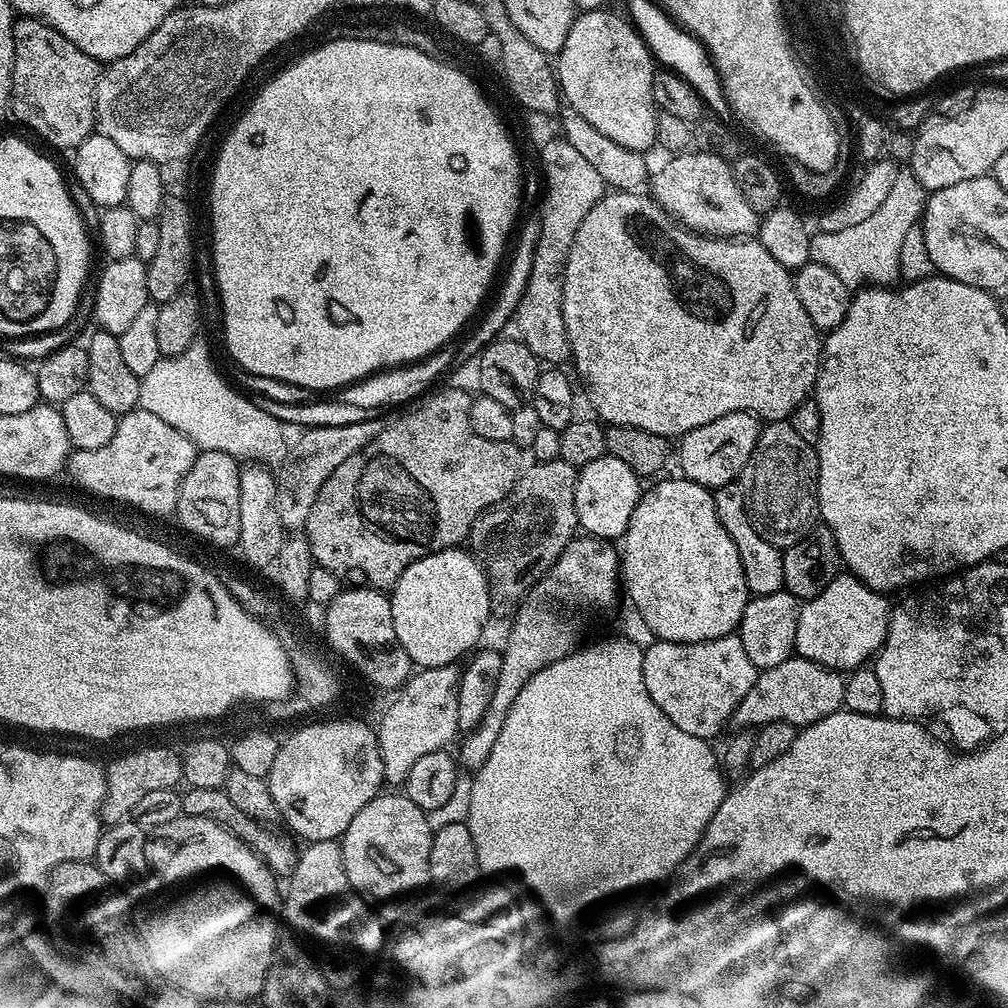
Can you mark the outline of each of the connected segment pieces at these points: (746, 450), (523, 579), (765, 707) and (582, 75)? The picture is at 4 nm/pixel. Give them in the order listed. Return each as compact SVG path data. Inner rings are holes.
M735 412L722 414L722 418L714 418L714 422L706 422L706 426L698 426L698 430L690 430L679 437L683 479L709 490L737 483L746 462L750 462L756 445L760 443L761 427L761 421L752 413Z
M565 460L532 462L502 502L479 516L466 544L484 567L492 616L511 617L578 532L574 510L577 469Z
M793 654L778 666L763 669L746 698L738 702L731 723L740 730L759 730L770 722L790 722L796 729L818 722L844 708L845 677L835 668Z
M608 11L580 12L577 15L574 26L570 26L570 34L566 34L564 49L558 53L558 87L563 99L566 101L567 107L572 108L578 114L582 114L582 118L586 118L586 122L590 122L590 126L594 126L594 130L606 134L606 138L614 138L614 142L618 142L618 146L626 146L635 152L647 153L649 151L648 147L653 147L656 144L656 118L658 115L658 109L652 97L653 55L648 51L648 47L644 44L644 40L640 37L639 33L624 16L623 18L615 16L614 13Z

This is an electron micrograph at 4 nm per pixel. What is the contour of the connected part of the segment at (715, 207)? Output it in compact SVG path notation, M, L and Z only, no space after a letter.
M685 150L668 158L650 176L650 195L672 213L681 225L706 236L717 238L752 238L760 231L761 213L746 202L738 182L734 182L732 165L723 156L707 150Z

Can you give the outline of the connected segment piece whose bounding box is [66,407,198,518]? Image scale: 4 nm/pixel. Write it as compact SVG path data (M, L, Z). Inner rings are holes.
M144 408L135 410L119 417L114 438L106 442L106 446L98 446L98 450L75 449L69 455L66 465L67 475L72 475L82 487L104 500L112 500L116 504L127 504L129 508L138 508L145 514L153 512L156 518L164 518L167 514L175 513L180 483L182 478L194 466L198 455L196 444L181 430L175 429L169 423L164 422L157 415L148 413Z

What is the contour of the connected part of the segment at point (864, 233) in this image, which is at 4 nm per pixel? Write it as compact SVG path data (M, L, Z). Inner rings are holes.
M910 168L899 169L885 201L865 221L843 230L828 232L818 230L811 235L810 260L829 267L838 278L842 278L842 282L845 282L850 290L863 287L864 266L872 268L870 262L876 260L874 256L876 244L888 244L888 240L900 240L900 243L906 246L911 237L912 228L915 224L917 227L923 217L927 197L927 189L918 182L912 170Z

